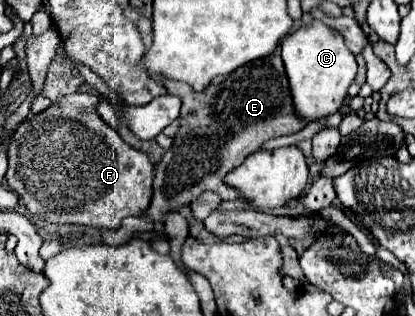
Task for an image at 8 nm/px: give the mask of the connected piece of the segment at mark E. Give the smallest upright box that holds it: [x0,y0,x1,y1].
[146,54,306,220]

